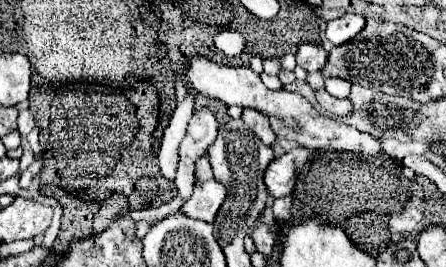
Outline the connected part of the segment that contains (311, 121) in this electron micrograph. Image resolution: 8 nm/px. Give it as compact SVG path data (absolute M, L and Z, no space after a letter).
M196 57L188 63L188 69L184 71L192 87L212 99L220 99L226 105L240 105L240 107L252 107L270 119L272 131L280 137L294 139L306 149L330 149L330 151L352 151L352 153L362 153L362 155L378 155L384 153L378 139L372 137L370 133L358 131L346 123L328 119L320 115L310 101L296 93L288 93L284 89L280 91L270 91L266 85L260 81L260 77L250 69L250 67L228 67L228 65L218 65L212 63L206 57Z

